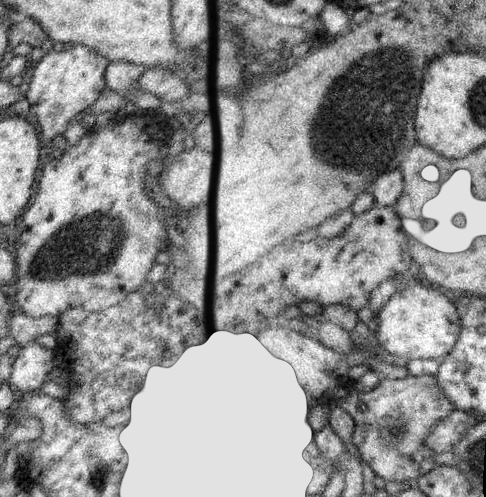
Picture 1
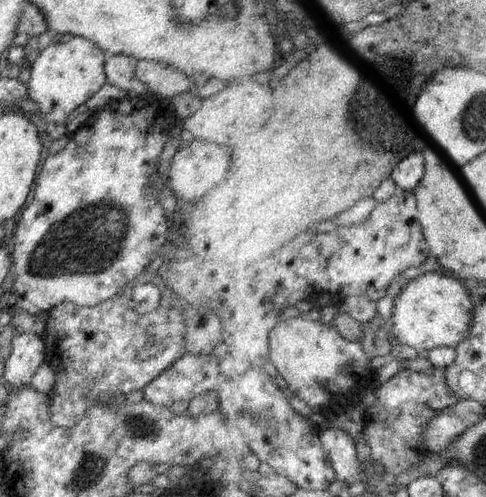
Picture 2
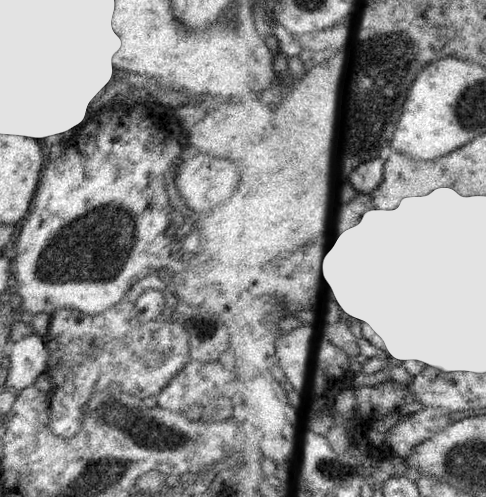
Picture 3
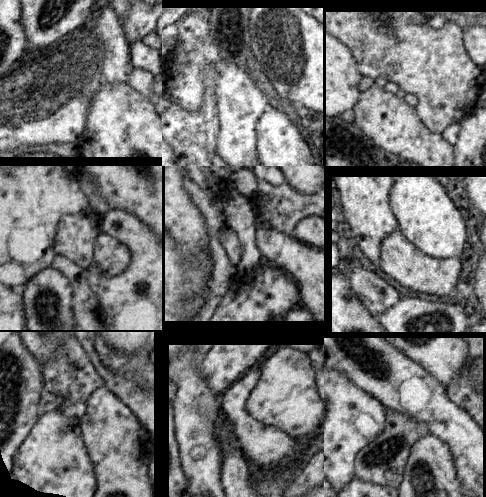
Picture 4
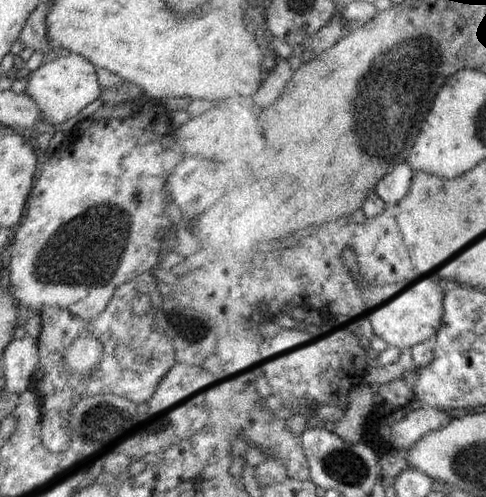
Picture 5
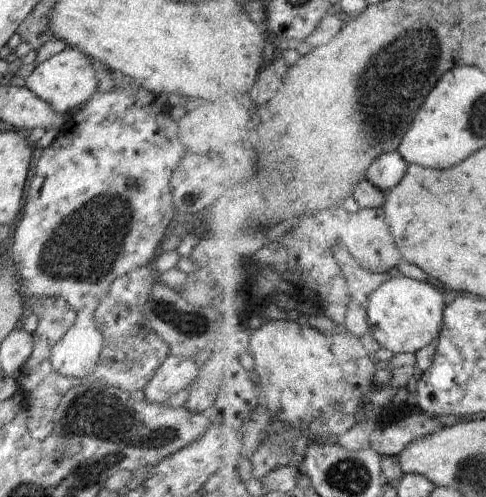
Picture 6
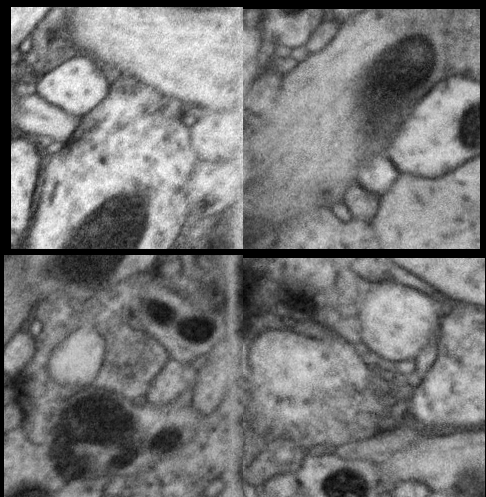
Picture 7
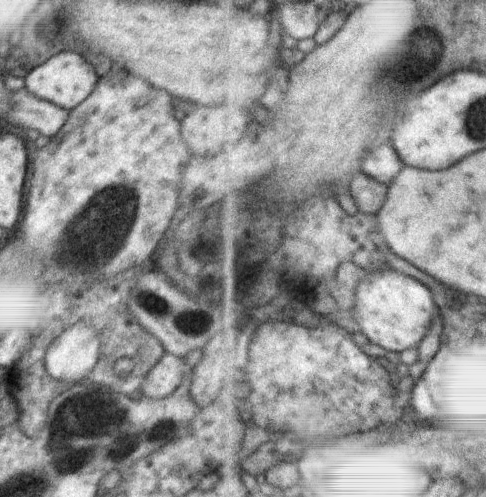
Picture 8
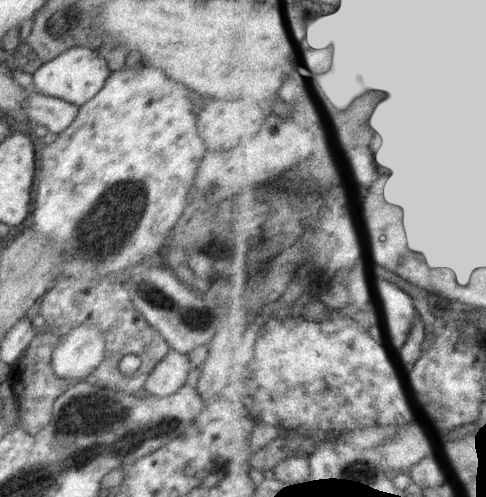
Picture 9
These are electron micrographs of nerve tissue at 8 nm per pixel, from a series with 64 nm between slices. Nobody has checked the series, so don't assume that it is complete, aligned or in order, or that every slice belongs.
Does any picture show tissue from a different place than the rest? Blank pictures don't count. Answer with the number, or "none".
4

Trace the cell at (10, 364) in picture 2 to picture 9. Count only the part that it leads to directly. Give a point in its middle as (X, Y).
(15, 344)

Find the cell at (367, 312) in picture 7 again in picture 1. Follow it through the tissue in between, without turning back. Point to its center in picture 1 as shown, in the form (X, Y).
(422, 323)

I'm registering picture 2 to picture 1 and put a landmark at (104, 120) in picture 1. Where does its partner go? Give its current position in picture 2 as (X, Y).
(104, 112)

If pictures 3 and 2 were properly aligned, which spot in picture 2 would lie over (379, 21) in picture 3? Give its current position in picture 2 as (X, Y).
(381, 41)

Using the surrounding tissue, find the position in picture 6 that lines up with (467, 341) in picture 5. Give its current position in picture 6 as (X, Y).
(471, 348)

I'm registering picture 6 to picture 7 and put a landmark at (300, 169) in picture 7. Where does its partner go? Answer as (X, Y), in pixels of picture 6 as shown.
(307, 161)

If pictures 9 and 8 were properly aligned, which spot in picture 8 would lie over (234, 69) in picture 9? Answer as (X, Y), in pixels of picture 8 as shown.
(217, 76)

